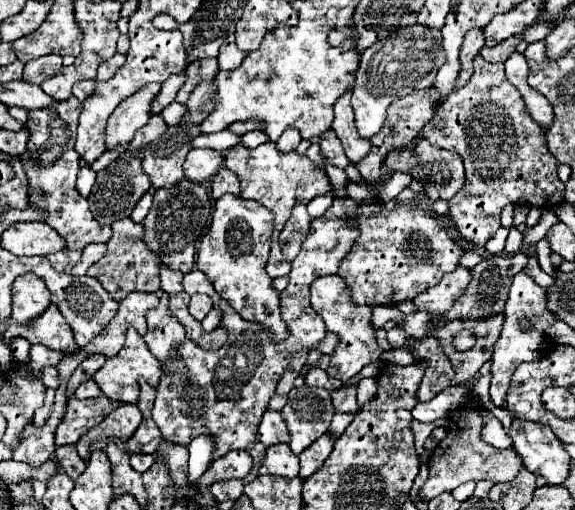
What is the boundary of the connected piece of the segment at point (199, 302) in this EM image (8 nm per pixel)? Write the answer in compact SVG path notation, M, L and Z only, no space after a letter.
M194 294L194 296L190 298L188 310L190 310L190 314L192 314L196 320L202 322L204 316L212 310L212 300L210 300L208 296L204 296L204 294Z

